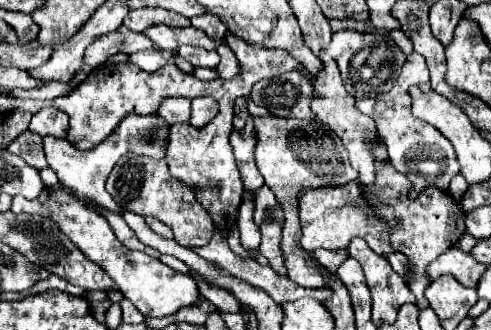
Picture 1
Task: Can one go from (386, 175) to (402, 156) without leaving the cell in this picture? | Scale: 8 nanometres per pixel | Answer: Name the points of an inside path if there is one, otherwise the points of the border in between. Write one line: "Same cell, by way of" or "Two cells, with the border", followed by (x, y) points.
Two cells, with the border (384, 145), (386, 153), (388, 153), (389, 162), (395, 167), (395, 170), (404, 174), (412, 182), (414, 190)

